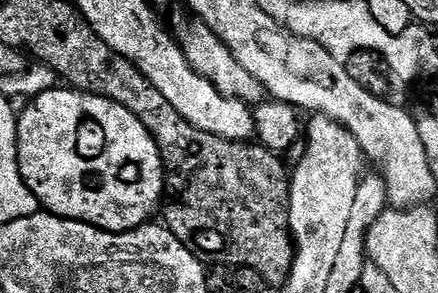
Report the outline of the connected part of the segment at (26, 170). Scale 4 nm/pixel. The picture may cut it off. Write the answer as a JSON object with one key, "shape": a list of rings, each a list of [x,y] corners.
{"shape":[[[75,88],[60,89],[41,92],[27,103],[29,106],[24,111],[19,111],[17,148],[20,179],[49,214],[57,214],[71,222],[85,222],[111,234],[145,225],[155,210],[157,213],[166,194],[164,165],[150,132],[142,120],[138,120],[134,112],[122,108],[122,104]]]}

